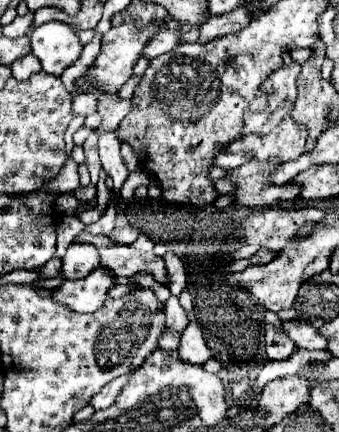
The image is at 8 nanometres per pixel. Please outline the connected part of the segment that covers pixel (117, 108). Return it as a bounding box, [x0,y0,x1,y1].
[96,93,133,134]

